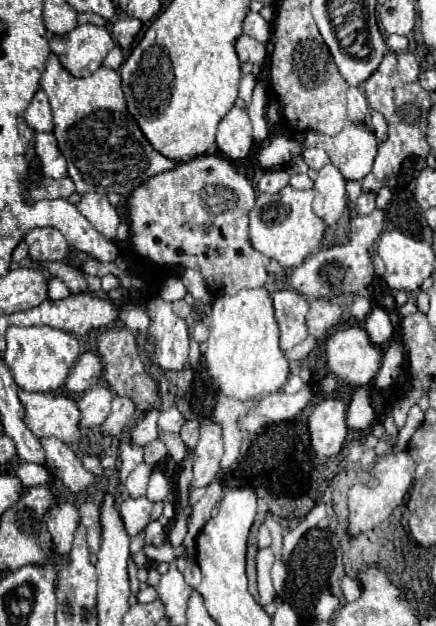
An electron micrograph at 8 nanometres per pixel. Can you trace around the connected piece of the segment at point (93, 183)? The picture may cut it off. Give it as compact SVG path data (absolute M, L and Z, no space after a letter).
M50 54L40 86L48 94L54 114L54 136L68 162L68 176L76 192L104 190L104 194L116 192L126 198L148 178L176 166L174 160L164 158L150 146L128 114L120 88L120 74L116 70L100 66L88 78L74 78L60 64L58 56Z

